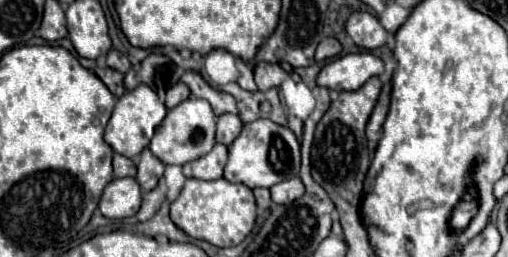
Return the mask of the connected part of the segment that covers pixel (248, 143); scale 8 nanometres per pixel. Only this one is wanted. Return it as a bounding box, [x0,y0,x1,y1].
[225,119,301,187]

